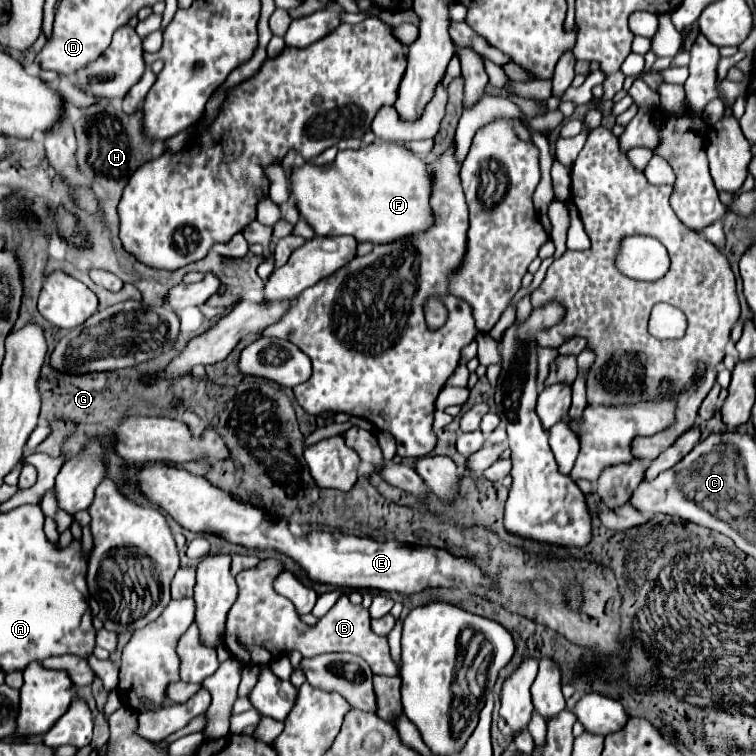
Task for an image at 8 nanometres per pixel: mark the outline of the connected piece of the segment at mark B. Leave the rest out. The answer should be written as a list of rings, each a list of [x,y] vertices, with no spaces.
[[[267,558],[261,560],[255,568],[243,570],[237,574],[239,584],[239,596],[235,604],[231,606],[225,622],[225,646],[237,658],[243,666],[255,666],[255,664],[269,664],[279,654],[289,654],[293,650],[299,650],[303,658],[313,658],[319,654],[345,650],[351,654],[361,656],[373,670],[373,674],[385,674],[385,676],[397,676],[397,664],[391,660],[389,644],[385,636],[373,634],[369,626],[369,612],[361,604],[351,604],[349,598],[343,594],[335,606],[315,624],[307,626],[301,622],[293,604],[285,600],[284,596],[277,594],[273,588],[275,578],[285,570],[281,560]]]

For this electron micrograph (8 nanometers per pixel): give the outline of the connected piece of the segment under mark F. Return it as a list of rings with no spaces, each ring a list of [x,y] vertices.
[[[373,142],[369,146],[363,146],[359,150],[341,150],[335,160],[331,164],[325,164],[325,166],[317,166],[313,162],[303,162],[301,166],[293,166],[291,172],[289,172],[289,180],[291,180],[291,194],[295,196],[295,206],[299,210],[299,214],[303,216],[303,220],[313,228],[313,232],[317,236],[343,236],[343,234],[349,234],[349,236],[355,236],[359,242],[373,242],[373,244],[385,244],[385,242],[393,242],[401,236],[409,236],[409,234],[415,234],[415,232],[421,232],[423,228],[427,230],[431,224],[433,224],[433,218],[429,214],[429,194],[431,194],[431,186],[429,186],[429,172],[427,172],[427,166],[423,160],[419,160],[411,150],[407,150],[405,146],[401,144],[395,144],[395,142]]]

